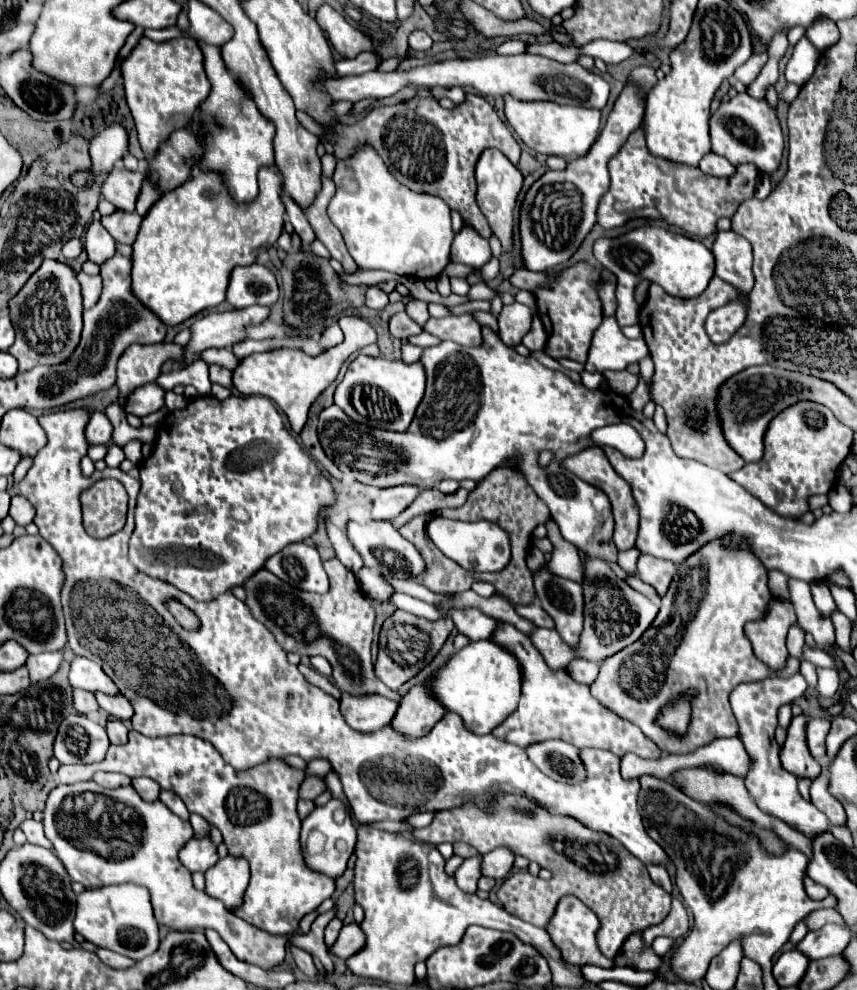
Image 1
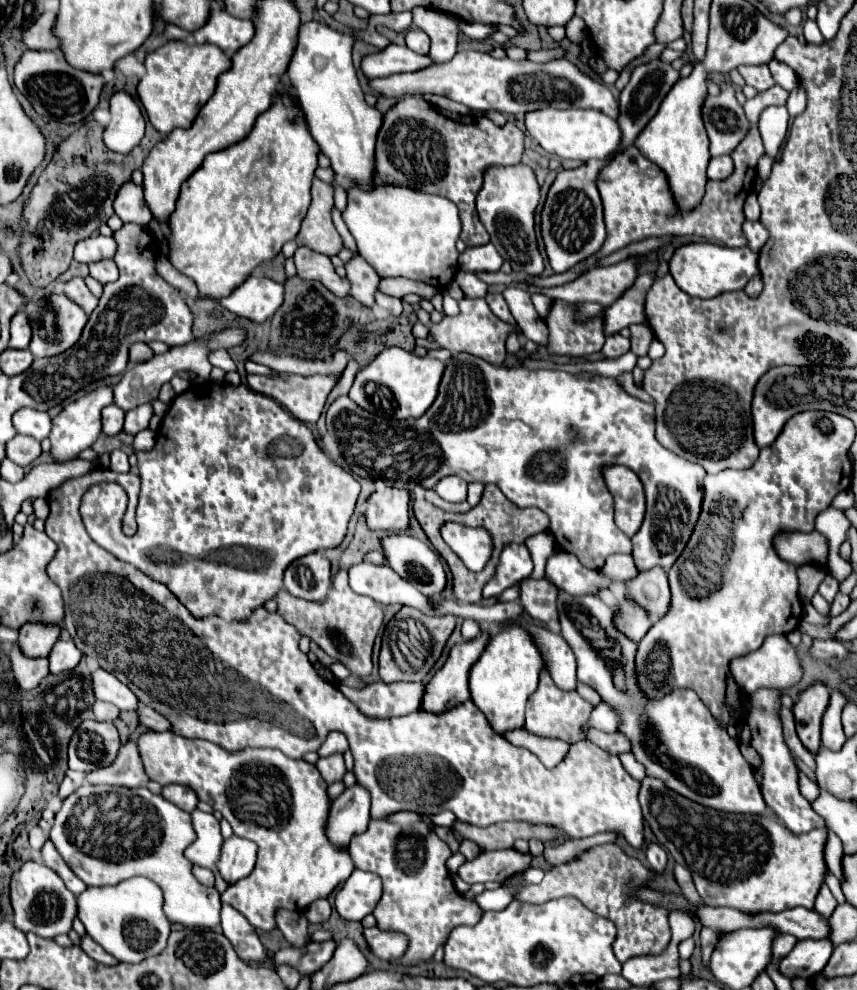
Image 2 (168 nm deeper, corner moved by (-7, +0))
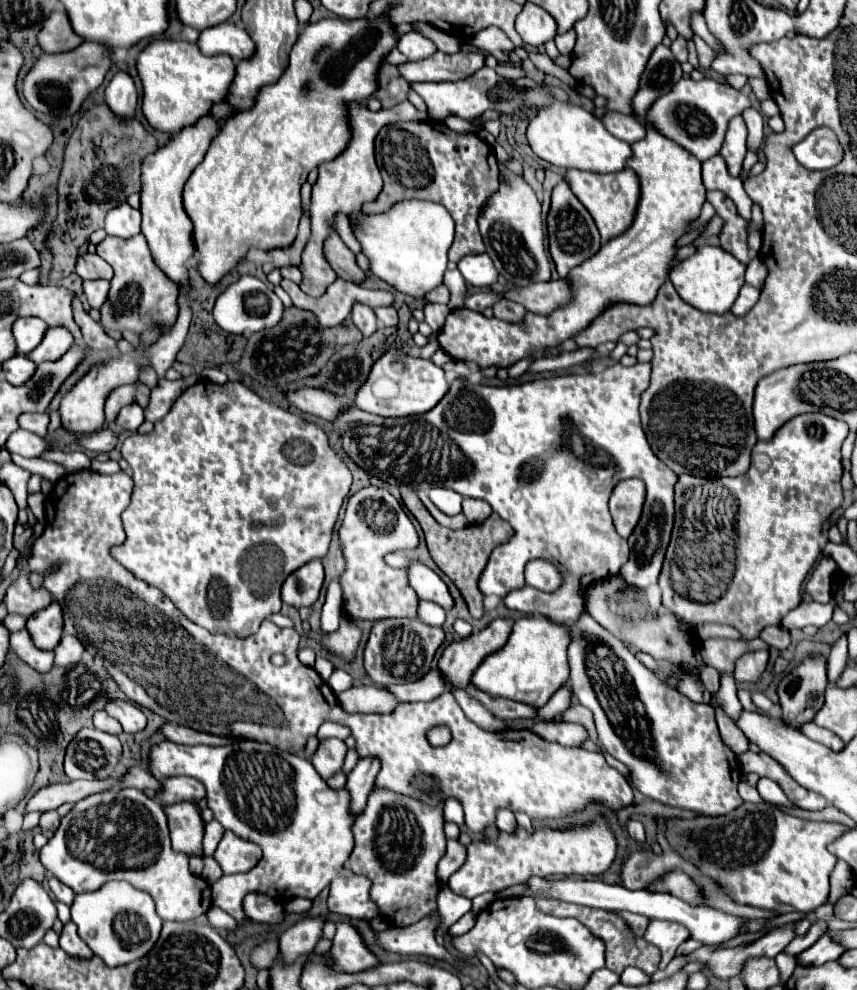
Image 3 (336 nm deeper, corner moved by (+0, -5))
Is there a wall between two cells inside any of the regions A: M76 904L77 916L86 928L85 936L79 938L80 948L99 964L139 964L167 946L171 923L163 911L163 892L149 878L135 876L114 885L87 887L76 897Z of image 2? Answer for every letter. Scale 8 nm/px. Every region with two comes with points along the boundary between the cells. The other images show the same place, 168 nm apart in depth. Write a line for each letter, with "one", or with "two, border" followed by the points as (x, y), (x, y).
A: two, border (86, 932), (93, 941), (97, 942), (118, 963)

